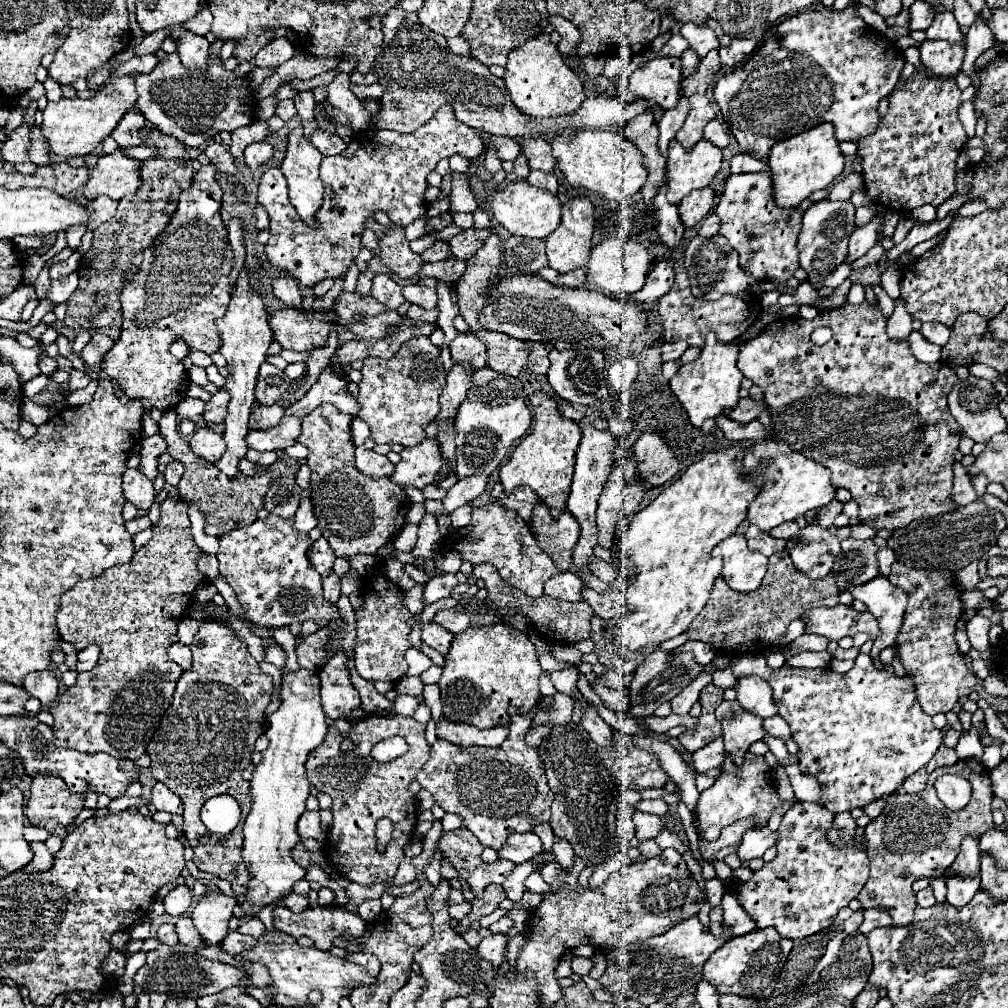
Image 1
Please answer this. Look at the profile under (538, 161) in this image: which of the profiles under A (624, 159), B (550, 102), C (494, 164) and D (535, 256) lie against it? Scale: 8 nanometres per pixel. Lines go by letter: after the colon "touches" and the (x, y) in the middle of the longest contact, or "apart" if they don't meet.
A: touches (552, 154)
B: apart
C: apart
D: apart

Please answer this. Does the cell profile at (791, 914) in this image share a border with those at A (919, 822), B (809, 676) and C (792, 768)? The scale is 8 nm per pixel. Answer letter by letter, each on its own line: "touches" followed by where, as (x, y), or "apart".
A: touches (868, 874)
B: touches (827, 808)
C: touches (808, 801)

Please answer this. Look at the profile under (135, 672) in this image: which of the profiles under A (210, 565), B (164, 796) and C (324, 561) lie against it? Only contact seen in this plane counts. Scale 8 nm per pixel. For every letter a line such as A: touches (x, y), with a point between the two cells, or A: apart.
A: touches (197, 569)
B: apart
C: apart

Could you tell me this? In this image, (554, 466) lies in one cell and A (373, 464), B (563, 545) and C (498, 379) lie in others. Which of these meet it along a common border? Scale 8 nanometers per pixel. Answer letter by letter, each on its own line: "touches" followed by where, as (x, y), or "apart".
A: apart
B: touches (548, 509)
C: touches (531, 418)

